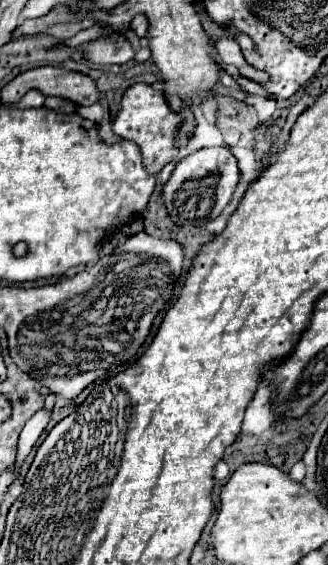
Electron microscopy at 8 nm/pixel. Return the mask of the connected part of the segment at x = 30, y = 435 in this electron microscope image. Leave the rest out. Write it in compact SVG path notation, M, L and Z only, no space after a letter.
M39 410L37 414L33 414L29 418L29 422L25 424L25 428L21 430L19 436L19 452L17 452L17 462L23 462L27 458L27 454L31 452L31 448L35 446L35 442L39 440L39 436L43 434L43 430L47 428L51 418L49 410Z

